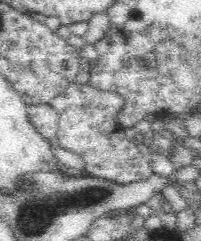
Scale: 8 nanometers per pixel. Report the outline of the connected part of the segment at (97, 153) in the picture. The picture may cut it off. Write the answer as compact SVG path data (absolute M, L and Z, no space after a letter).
M70 84L64 92L49 101L57 113L59 147L73 151L85 163L84 174L127 184L150 177L151 162L138 150L135 139L124 134L124 128L116 117L124 109L124 97L111 91L100 91L88 84Z

